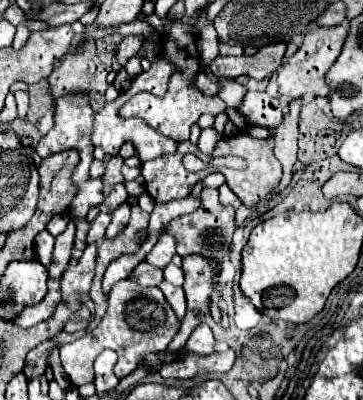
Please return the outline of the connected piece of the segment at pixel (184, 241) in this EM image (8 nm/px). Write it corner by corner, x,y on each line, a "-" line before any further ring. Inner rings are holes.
204,187
202,189
202,205
190,213
190,215
182,215
174,221
170,221
164,227
164,233
170,233
176,239
176,253
180,257
188,257
188,255
202,255
204,259
212,259
212,261
222,261
224,257
224,249
232,243
232,233
234,233
234,207
224,207
218,201
218,191

